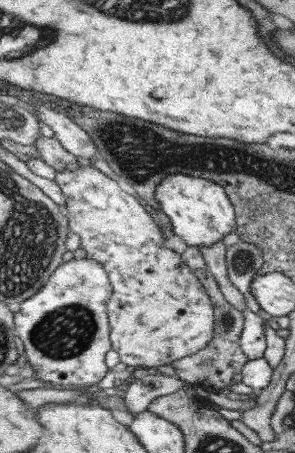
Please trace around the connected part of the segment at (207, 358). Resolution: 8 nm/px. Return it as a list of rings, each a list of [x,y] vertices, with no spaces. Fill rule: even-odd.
[[[208,270],[205,272],[196,271],[194,274],[203,283],[203,286],[207,288],[208,294],[211,295],[212,303],[215,304],[215,340],[202,352],[180,358],[180,360],[176,360],[170,365],[174,368],[174,374],[180,380],[186,382],[188,386],[198,385],[207,390],[225,391],[226,387],[233,384],[232,376],[236,373],[241,373],[242,365],[247,361],[246,356],[242,355],[239,348],[243,314],[236,311],[236,308],[226,300],[215,277]]]

